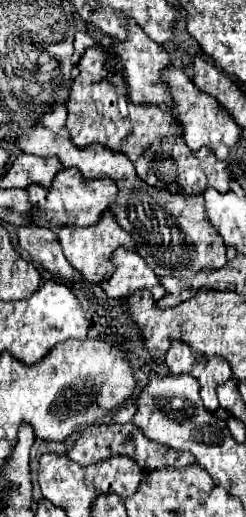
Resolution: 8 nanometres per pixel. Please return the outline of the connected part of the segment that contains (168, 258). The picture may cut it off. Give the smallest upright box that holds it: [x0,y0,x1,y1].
[18,125,228,277]

